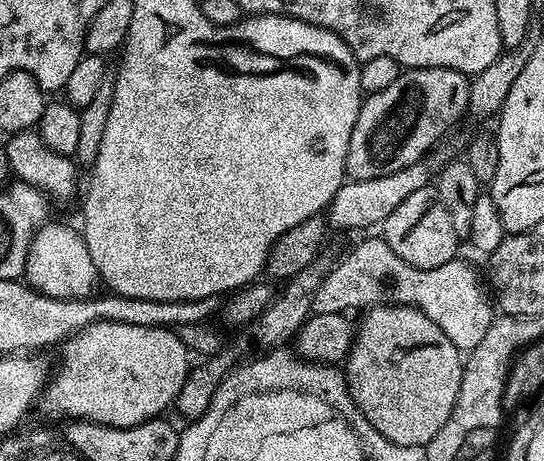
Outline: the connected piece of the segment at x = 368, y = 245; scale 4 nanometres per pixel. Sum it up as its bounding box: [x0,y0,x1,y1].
[313,235,495,351]

